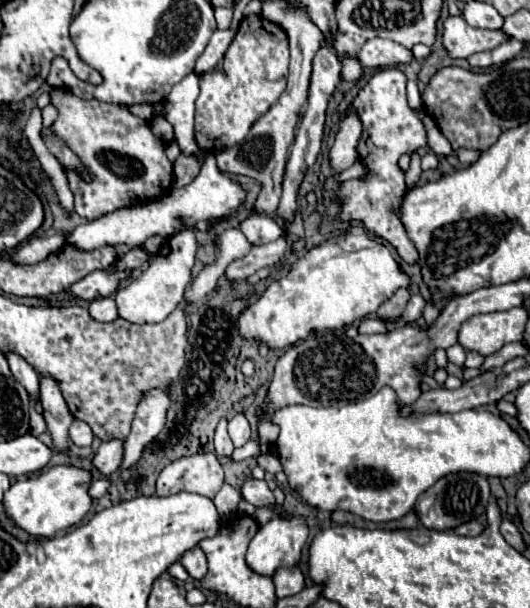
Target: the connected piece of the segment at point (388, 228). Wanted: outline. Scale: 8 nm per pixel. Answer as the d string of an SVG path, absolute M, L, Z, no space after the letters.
M383 69L375 73L351 101L351 113L355 113L363 125L363 133L357 143L357 153L359 161L367 167L367 175L361 179L345 181L337 191L337 201L341 221L361 221L371 235L391 243L403 263L419 265L417 247L411 243L399 215L395 215L399 199L403 199L403 195L407 193L403 171L397 161L405 153L415 153L421 147L427 147L425 123L409 107L405 83L407 77L399 69Z

